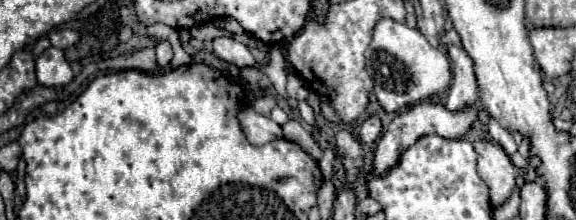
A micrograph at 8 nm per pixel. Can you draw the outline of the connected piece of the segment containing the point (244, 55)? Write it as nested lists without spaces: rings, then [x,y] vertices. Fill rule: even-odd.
[[[214,38],[214,54],[238,68],[246,68],[246,66],[252,66],[252,68],[258,68],[258,62],[254,60],[252,52],[248,46],[236,42],[234,38]]]

